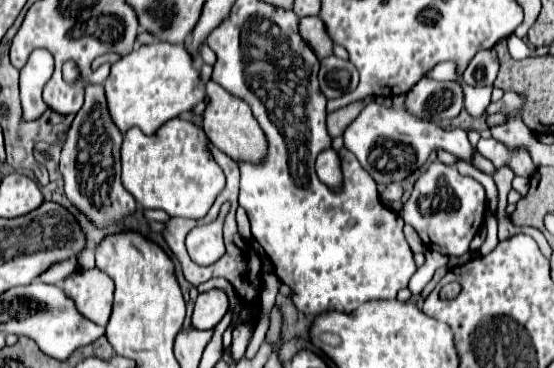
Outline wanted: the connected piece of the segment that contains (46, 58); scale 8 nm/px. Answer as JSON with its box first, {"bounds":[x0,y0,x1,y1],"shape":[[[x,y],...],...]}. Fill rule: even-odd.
{"bounds":[20,49,54,121],"shape":[[[36,49],[20,71],[20,101],[24,121],[36,121],[48,109],[42,101],[42,87],[52,77],[54,57],[46,49]]]}

